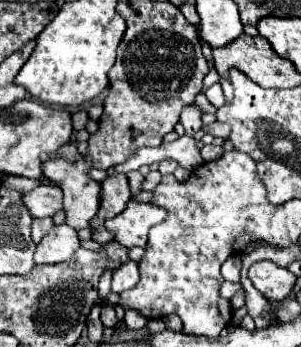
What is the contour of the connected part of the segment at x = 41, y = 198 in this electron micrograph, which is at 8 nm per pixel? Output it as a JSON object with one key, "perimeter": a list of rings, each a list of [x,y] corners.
{"perimeter":[[[39,185],[35,191],[23,195],[23,203],[33,217],[51,217],[57,209],[61,209],[61,199],[63,193],[57,185]]]}

